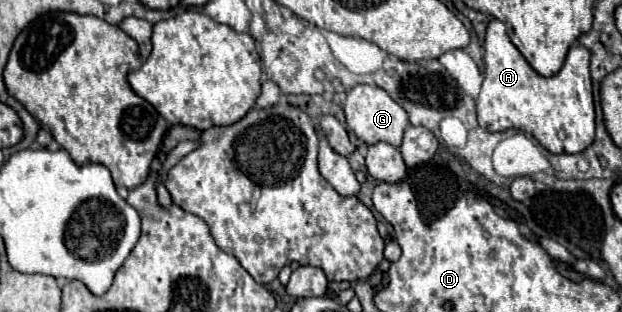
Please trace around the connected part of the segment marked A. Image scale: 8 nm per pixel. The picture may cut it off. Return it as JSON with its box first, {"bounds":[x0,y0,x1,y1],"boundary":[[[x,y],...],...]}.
{"bounds":[477,20,595,154],"boundary":[[[491,20],[487,26],[487,38],[485,38],[485,80],[481,86],[481,94],[477,98],[477,120],[483,128],[493,132],[503,132],[509,128],[521,130],[525,134],[531,134],[537,138],[537,142],[549,150],[551,154],[579,154],[585,148],[593,144],[595,138],[595,112],[593,112],[593,92],[591,74],[591,50],[575,44],[569,48],[569,54],[565,58],[563,68],[551,76],[539,76],[529,62],[523,58],[523,54],[515,48],[515,44],[507,36],[507,28],[501,20]]]}

